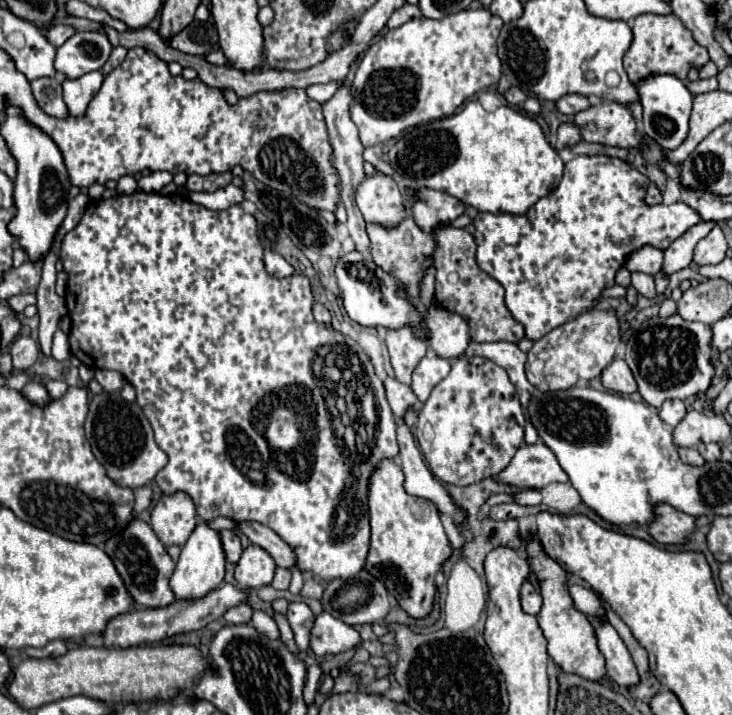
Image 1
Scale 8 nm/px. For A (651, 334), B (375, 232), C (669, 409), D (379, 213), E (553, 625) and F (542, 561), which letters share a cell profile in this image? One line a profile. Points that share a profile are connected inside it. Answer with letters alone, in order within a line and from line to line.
A
B
C
D
E F

